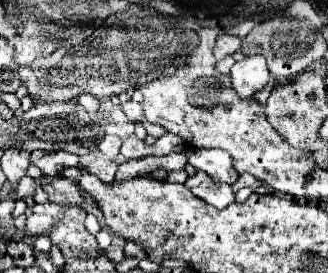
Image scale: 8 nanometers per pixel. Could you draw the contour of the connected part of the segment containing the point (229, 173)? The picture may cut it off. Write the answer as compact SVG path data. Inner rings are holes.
M187 149L185 155L189 165L199 171L205 171L215 181L235 183L239 177L231 165L229 153L225 153L223 149Z

